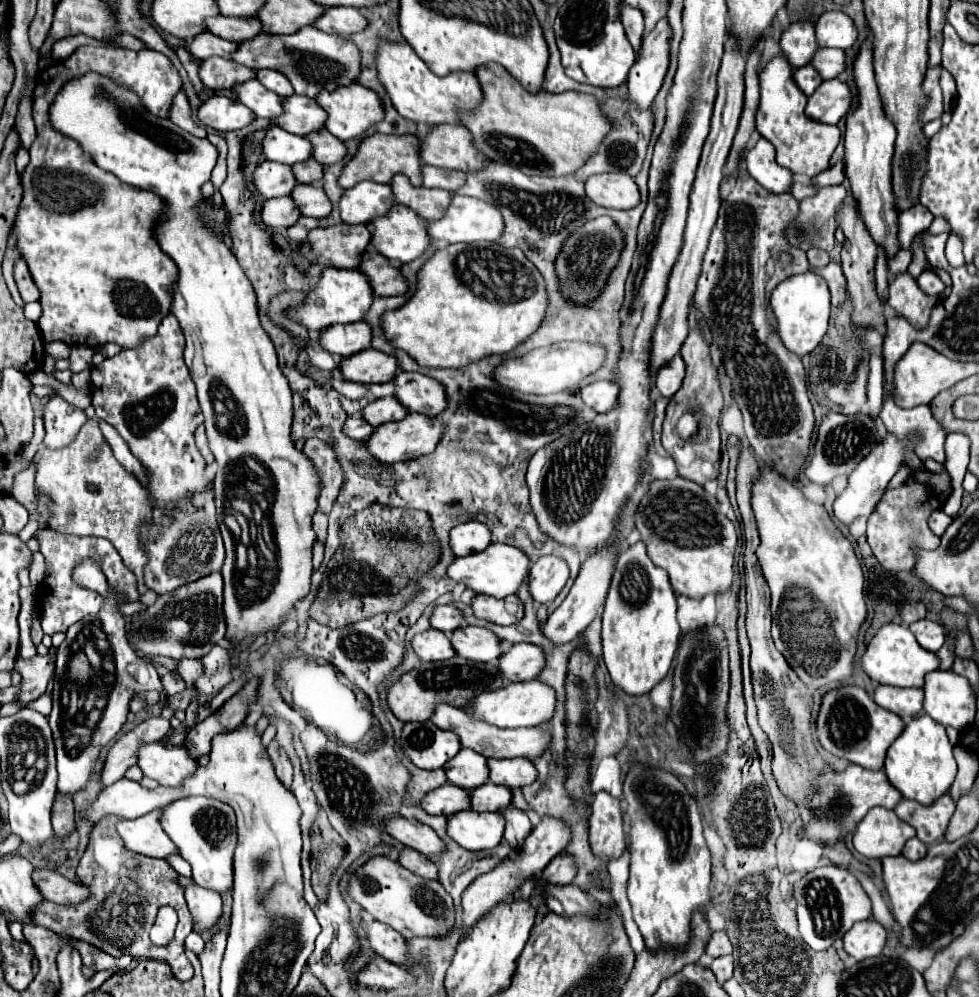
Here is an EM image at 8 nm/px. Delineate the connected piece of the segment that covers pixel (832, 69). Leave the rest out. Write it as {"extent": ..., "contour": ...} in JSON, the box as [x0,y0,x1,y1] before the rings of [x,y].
{"extent":[810,49,844,79],"contour":[[[818,49],[810,61],[822,79],[836,79],[844,71],[842,49]]]}

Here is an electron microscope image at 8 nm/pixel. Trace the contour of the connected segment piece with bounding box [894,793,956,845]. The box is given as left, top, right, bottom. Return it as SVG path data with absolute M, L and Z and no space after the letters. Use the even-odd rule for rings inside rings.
M946 793L940 799L936 799L932 805L920 805L918 801L902 799L894 807L894 813L916 829L916 837L922 843L930 845L944 837L948 821L954 815L954 809L956 809L956 803Z

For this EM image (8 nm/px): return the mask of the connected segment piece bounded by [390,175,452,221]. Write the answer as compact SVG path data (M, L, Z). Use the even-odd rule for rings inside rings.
M394 175L390 181L392 193L396 203L402 203L416 211L422 219L434 221L440 219L450 203L450 193L444 189L428 189L428 187L414 187L404 175Z

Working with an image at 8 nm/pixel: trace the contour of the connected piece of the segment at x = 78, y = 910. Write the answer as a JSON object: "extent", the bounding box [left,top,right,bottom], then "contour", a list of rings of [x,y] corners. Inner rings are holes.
{"extent":[30,817,194,981],"contour":[[[106,817],[98,825],[94,825],[94,829],[90,833],[90,843],[78,863],[78,869],[76,869],[78,883],[84,885],[90,891],[90,895],[74,907],[72,905],[56,905],[52,901],[42,901],[30,913],[30,923],[46,927],[62,937],[66,935],[72,939],[86,941],[86,943],[110,953],[112,957],[132,955],[132,957],[148,957],[148,959],[168,961],[174,977],[178,977],[180,981],[188,981],[192,977],[192,965],[184,955],[184,939],[192,931],[194,921],[190,917],[190,911],[186,909],[184,889],[176,883],[178,873],[164,859],[154,859],[154,857],[126,851],[122,845],[122,839],[118,837],[118,833],[114,829],[116,823],[118,823],[116,817]],[[124,885],[138,885],[138,895],[142,899],[138,909],[142,909],[142,921],[140,921],[140,911],[138,911],[138,917],[134,913],[130,913],[134,901],[124,897],[128,893],[124,889]],[[164,905],[170,905],[176,909],[178,927],[176,927],[176,933],[174,933],[174,939],[170,941],[170,945],[156,947],[150,941],[150,927],[154,925],[158,909]],[[136,921],[142,925],[144,933],[122,933],[122,931],[136,931],[136,927],[132,927],[132,925],[136,925]]]}

